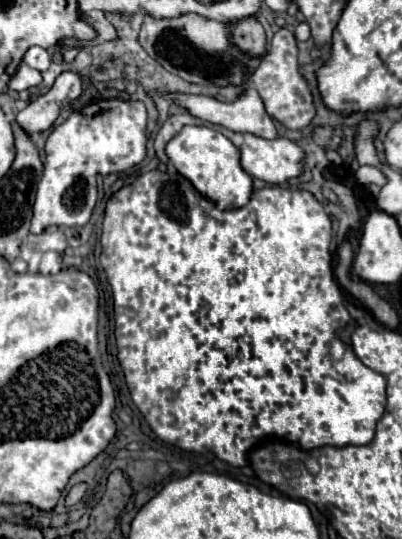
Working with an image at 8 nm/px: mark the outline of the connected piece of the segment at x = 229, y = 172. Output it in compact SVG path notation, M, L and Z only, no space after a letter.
M186 125L170 143L166 143L166 155L180 175L184 175L196 191L210 199L218 209L238 209L248 203L252 189L252 177L240 167L238 149L220 131L210 127Z

